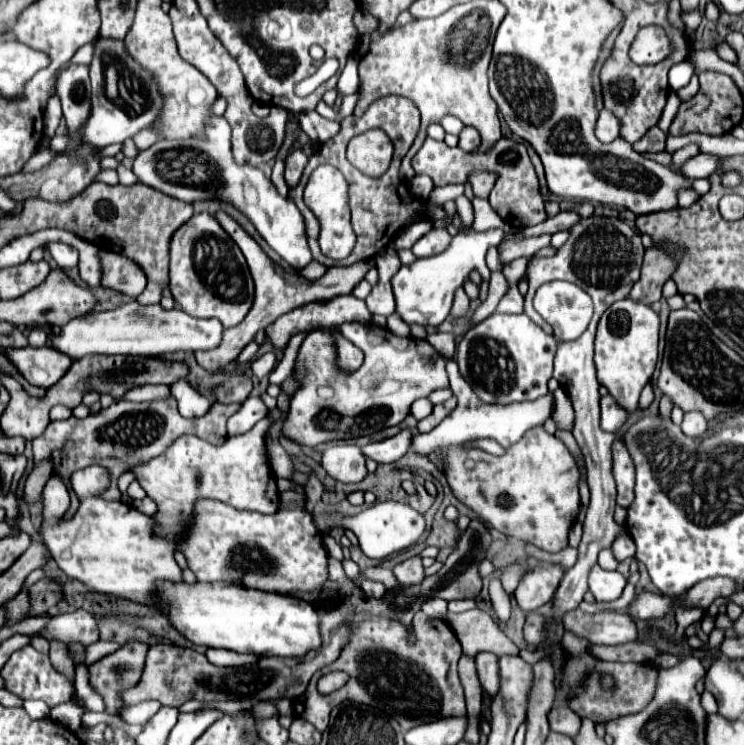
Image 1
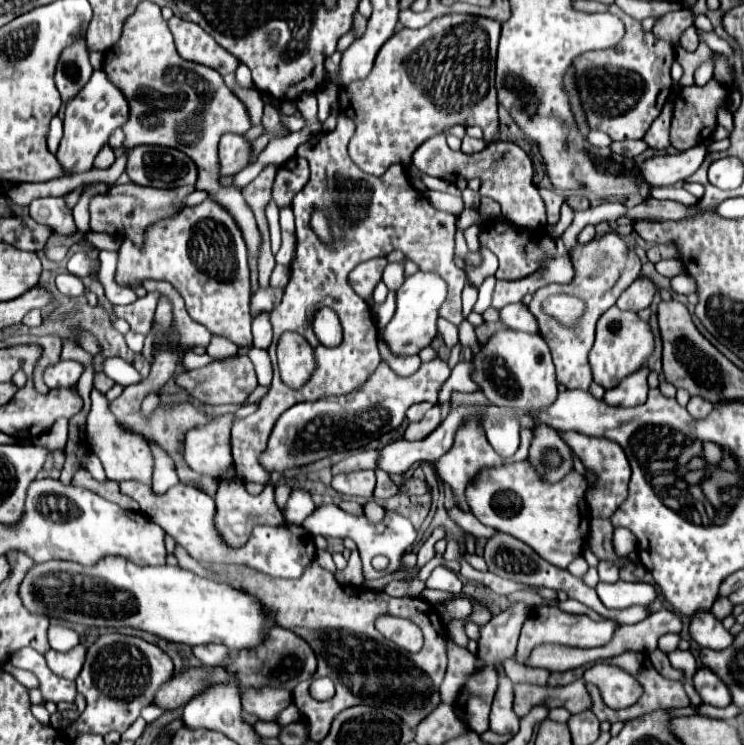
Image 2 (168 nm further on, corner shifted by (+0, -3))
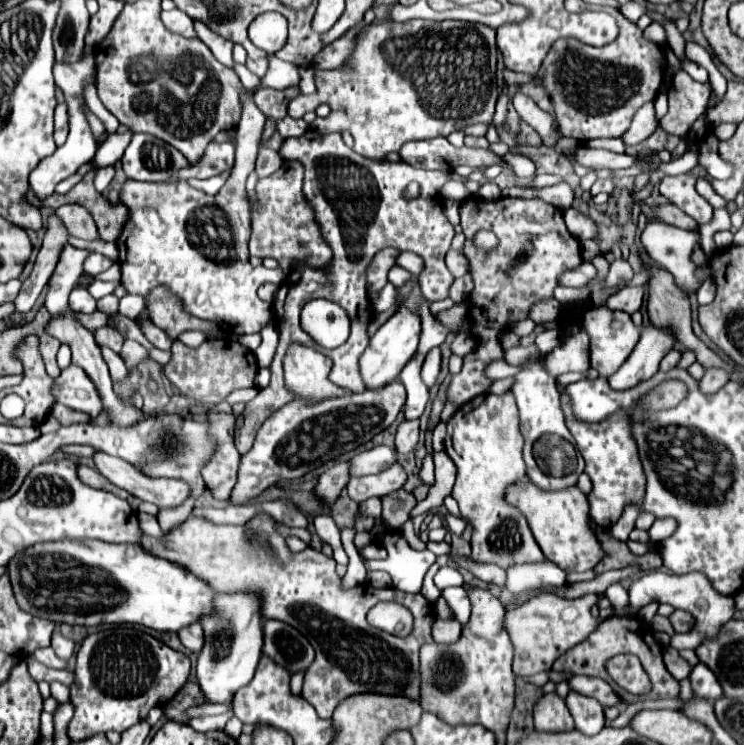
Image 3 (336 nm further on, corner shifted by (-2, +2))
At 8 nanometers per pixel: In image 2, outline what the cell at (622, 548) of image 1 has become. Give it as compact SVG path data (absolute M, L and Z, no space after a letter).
M602 560L598 564L598 574L600 574L600 580L602 582L616 582L618 580L618 568L614 562L606 562Z

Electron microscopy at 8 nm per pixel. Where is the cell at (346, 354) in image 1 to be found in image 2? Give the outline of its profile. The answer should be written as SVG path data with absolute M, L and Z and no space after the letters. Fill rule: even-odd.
M340 114L340 124L334 132L320 132L310 136L308 142L298 146L298 156L304 156L310 164L310 180L296 194L292 202L292 210L296 216L296 258L290 266L290 282L284 288L282 302L272 310L270 320L274 326L274 342L268 348L274 366L274 380L268 394L260 400L258 410L244 420L236 420L232 428L232 456L236 466L236 476L244 482L260 482L266 484L270 476L260 466L258 456L268 442L268 434L272 426L290 406L308 400L320 400L328 396L350 394L360 388L370 374L380 364L378 352L378 332L374 326L370 306L350 288L348 274L362 262L370 258L388 256L392 250L404 252L408 260L412 260L418 270L440 274L448 284L448 296L440 306L440 316L450 320L452 324L460 324L462 304L460 294L466 284L466 274L462 268L454 264L454 234L456 234L456 216L448 212L436 210L422 192L414 190L408 172L401 164L390 166L382 176L372 176L356 168L350 160L346 146L354 134L354 124ZM314 210L322 210L330 222L330 230L334 236L334 246L328 246L318 240L318 234L310 226L310 216ZM320 306L332 306L344 326L344 340L340 346L328 350L324 346L312 344L318 358L318 370L310 382L302 388L292 390L284 386L278 374L276 364L276 342L284 332L298 332L310 342L312 334L312 316Z

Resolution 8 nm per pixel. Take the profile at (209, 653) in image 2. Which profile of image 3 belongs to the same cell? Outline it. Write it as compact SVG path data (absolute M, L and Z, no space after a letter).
M190 625L182 631L178 631L178 637L182 641L182 645L194 653L200 653L202 651L202 645L204 645L204 629L202 625Z

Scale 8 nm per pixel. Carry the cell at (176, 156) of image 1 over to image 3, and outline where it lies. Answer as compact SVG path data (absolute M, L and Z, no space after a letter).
M134 133L122 157L126 177L136 181L168 181L184 167L190 167L190 163L178 149L144 133Z

